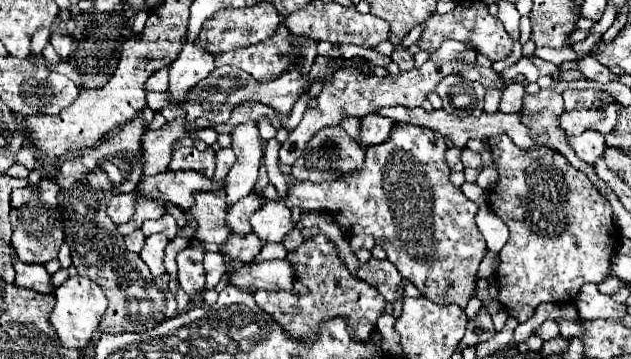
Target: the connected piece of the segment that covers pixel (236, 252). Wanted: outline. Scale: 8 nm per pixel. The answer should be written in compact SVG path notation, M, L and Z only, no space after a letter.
M232 234L230 240L222 244L222 254L228 254L232 260L250 262L260 252L260 238L252 234Z

